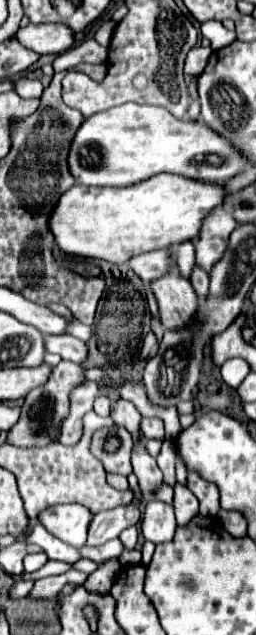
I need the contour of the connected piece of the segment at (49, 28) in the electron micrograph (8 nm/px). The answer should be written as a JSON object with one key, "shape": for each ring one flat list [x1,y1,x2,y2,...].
{"shape":[[41,23,27,25,17,31,17,39,23,47,37,51,39,55,63,53,73,45,73,31,61,23]]}

